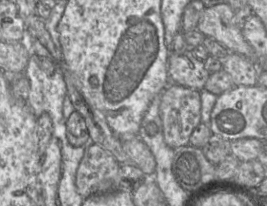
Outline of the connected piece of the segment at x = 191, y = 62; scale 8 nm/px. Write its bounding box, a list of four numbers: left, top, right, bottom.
[168,49,210,90]

